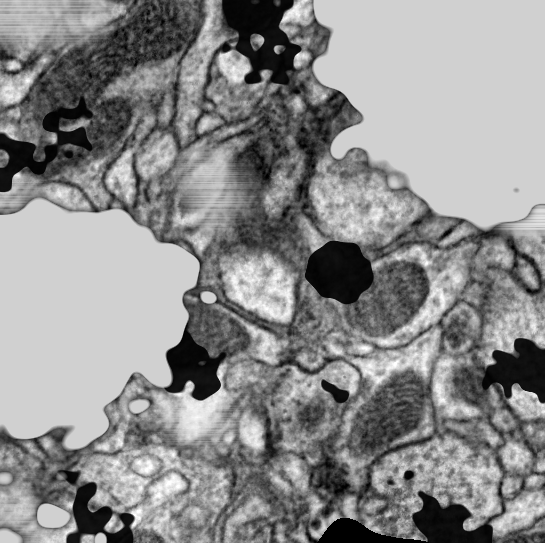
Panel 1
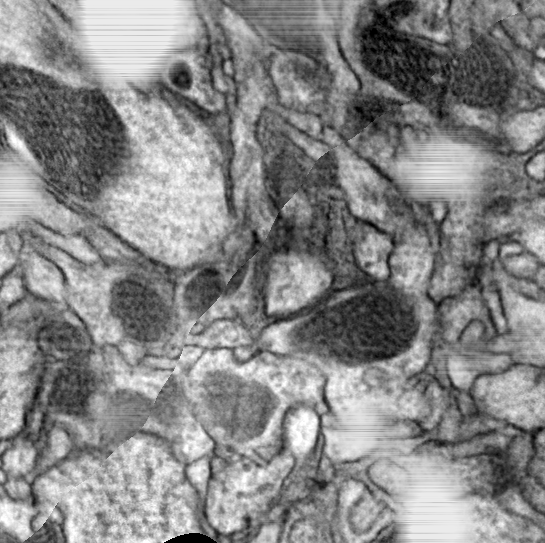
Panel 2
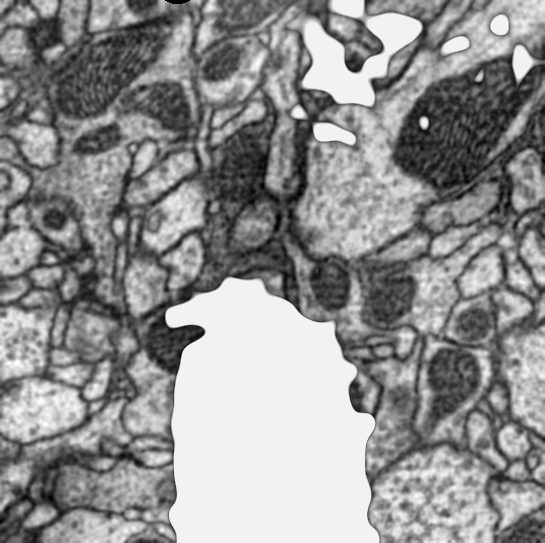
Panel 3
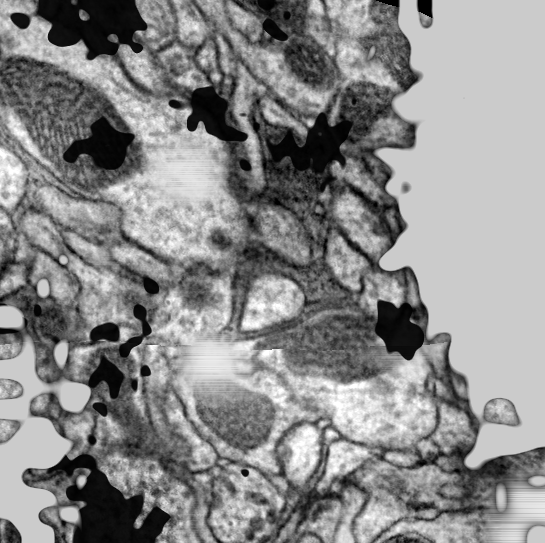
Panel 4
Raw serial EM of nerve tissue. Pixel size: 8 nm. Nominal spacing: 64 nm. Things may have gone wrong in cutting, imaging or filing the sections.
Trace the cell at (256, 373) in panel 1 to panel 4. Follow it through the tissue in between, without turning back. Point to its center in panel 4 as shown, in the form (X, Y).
(243, 417)

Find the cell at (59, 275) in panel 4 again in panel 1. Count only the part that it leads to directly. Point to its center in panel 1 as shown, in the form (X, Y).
(496, 251)

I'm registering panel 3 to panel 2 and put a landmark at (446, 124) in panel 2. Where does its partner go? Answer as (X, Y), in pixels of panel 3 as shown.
(109, 136)

